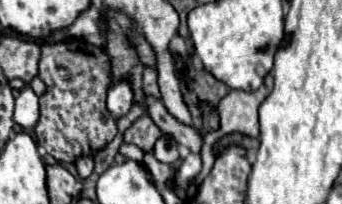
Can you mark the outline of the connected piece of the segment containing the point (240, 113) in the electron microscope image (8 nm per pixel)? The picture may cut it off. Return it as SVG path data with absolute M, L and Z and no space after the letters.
M269 74L265 78L265 84L257 92L229 90L229 94L219 102L217 110L219 110L219 116L221 116L221 128L204 136L201 149L204 168L191 180L190 184L201 184L209 175L215 161L212 146L219 138L229 135L231 132L239 132L239 134L245 134L245 136L251 136L251 138L259 136L257 110L259 110L263 98L267 98L267 94L271 92L271 86L273 86L273 78Z

